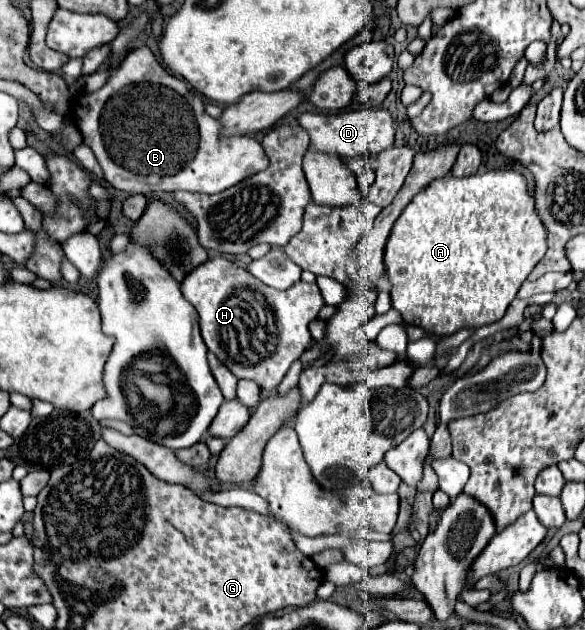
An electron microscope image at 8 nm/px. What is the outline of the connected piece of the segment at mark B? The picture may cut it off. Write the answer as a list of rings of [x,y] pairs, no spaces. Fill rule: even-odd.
[[[149,47],[133,49],[133,51],[123,59],[123,63],[117,67],[117,71],[111,75],[109,83],[105,83],[99,91],[79,93],[79,95],[73,99],[73,103],[71,103],[71,113],[73,113],[73,117],[75,117],[77,127],[81,129],[81,125],[83,125],[83,137],[85,137],[83,143],[93,149],[93,153],[95,153],[101,169],[103,169],[105,181],[111,183],[115,189],[121,189],[121,191],[125,191],[125,193],[143,193],[143,195],[147,195],[147,193],[157,193],[157,191],[199,191],[199,193],[209,193],[209,195],[213,195],[213,193],[221,193],[221,191],[237,185],[239,181],[255,175],[257,171],[265,171],[267,165],[269,165],[269,157],[267,157],[265,149],[261,147],[261,143],[259,143],[257,139],[247,137],[247,135],[245,135],[245,137],[223,137],[223,135],[219,133],[219,121],[213,119],[213,117],[209,117],[209,115],[205,113],[201,97],[199,97],[197,93],[193,93],[183,79],[173,77],[173,75],[159,63],[159,59],[153,55],[153,51],[151,51]]]

